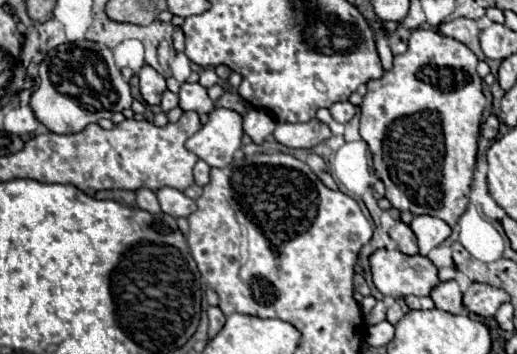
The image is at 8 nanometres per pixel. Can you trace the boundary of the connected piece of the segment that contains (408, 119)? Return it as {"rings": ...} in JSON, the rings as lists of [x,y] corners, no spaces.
{"rings":[[[414,29],[408,51],[396,55],[394,67],[380,79],[368,83],[368,95],[360,105],[360,135],[368,143],[374,157],[374,169],[386,185],[386,199],[398,211],[432,215],[446,221],[450,227],[456,225],[466,211],[470,203],[472,173],[476,169],[476,135],[480,133],[482,111],[486,107],[476,65],[478,57],[464,43],[432,29]]]}

